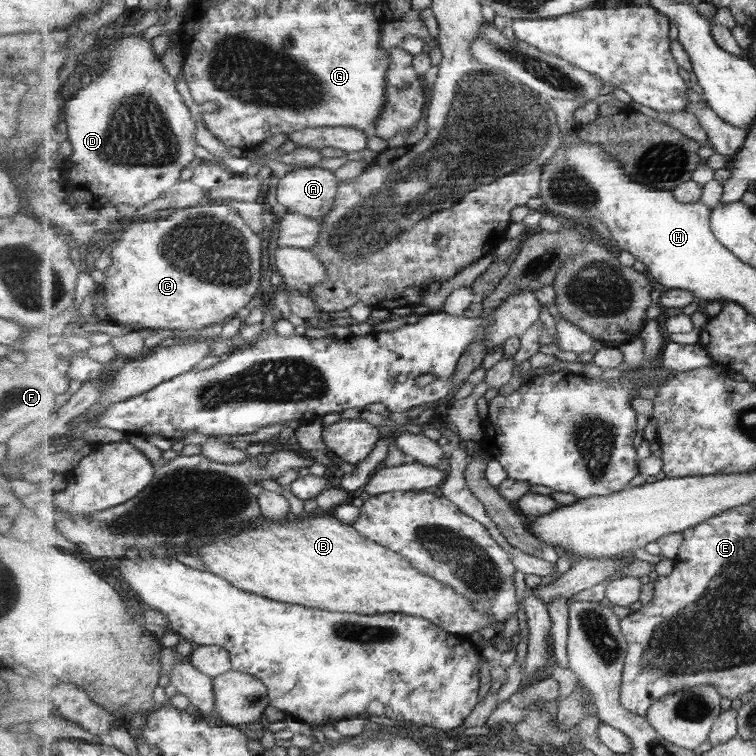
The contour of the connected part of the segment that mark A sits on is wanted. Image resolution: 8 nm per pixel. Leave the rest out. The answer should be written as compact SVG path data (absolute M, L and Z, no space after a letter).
M301 167L278 180L276 198L289 213L320 220L333 209L339 183L331 170Z

